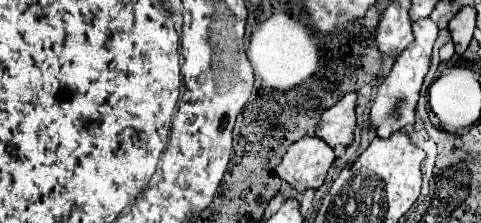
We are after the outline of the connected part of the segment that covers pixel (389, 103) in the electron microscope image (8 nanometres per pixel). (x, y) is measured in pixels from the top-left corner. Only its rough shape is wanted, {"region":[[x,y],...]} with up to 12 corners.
{"region":[[414,22],[414,42],[378,86],[376,136],[414,126],[438,26]]}

